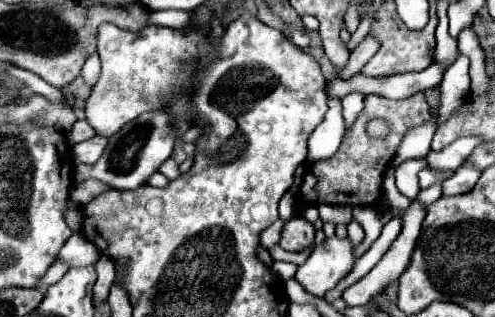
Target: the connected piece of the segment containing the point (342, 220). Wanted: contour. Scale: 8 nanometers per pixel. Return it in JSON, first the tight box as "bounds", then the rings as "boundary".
{"bounds":[317,204,352,225],"boundary":[[[320,204],[317,208],[319,217],[323,222],[332,222],[335,225],[347,225],[352,218],[352,207],[348,205]]]}

